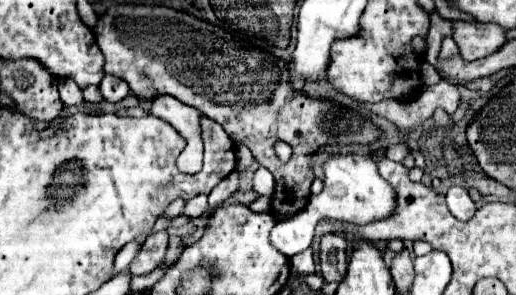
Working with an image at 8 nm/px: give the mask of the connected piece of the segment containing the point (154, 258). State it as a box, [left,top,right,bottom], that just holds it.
[130,238,166,276]

